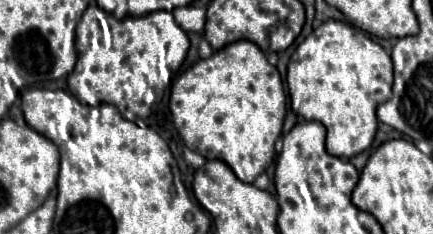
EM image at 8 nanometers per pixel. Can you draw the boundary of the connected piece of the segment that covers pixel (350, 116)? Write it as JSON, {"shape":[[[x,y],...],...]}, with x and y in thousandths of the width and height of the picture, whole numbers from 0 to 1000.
{"shape":[[[755,85],[737,120],[727,120],[686,197],[663,282],[663,368],[667,368],[677,479],[700,496],[704,513],[741,521],[755,547],[751,624],[755,624],[755,650],[778,675],[801,675],[801,650],[820,667],[857,624],[871,564],[866,470],[875,444],[903,419],[903,359],[908,359],[903,239],[871,179],[848,162],[843,137],[783,85]]]}

